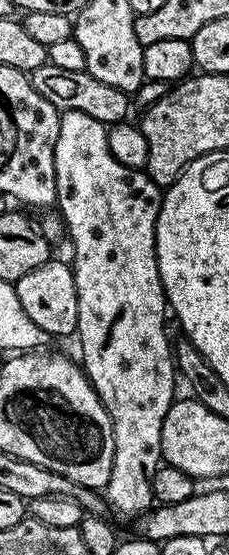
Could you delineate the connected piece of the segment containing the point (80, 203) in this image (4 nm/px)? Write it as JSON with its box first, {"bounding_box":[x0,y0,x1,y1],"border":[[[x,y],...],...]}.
{"bounding_box":[55,111,177,519],"border":[[[62,111],[59,115],[59,131],[57,132],[57,148],[55,149],[55,179],[57,180],[57,213],[63,220],[66,237],[71,237],[71,250],[75,253],[73,269],[75,271],[75,287],[77,288],[77,339],[79,338],[79,350],[83,353],[81,365],[91,387],[99,394],[101,404],[109,412],[109,420],[113,424],[113,472],[109,476],[109,484],[105,488],[105,502],[112,506],[119,514],[127,518],[138,519],[152,509],[153,476],[159,470],[163,462],[163,449],[161,448],[161,428],[165,424],[165,416],[169,412],[171,403],[176,401],[175,378],[177,382],[177,367],[173,357],[172,339],[167,339],[167,330],[163,325],[169,322],[169,307],[167,294],[161,284],[161,276],[157,268],[157,256],[155,255],[155,229],[157,228],[157,216],[163,203],[161,187],[151,178],[148,178],[143,170],[134,170],[109,152],[109,140],[107,139],[107,126],[102,122],[93,120],[93,116],[85,116],[85,112]]]}

